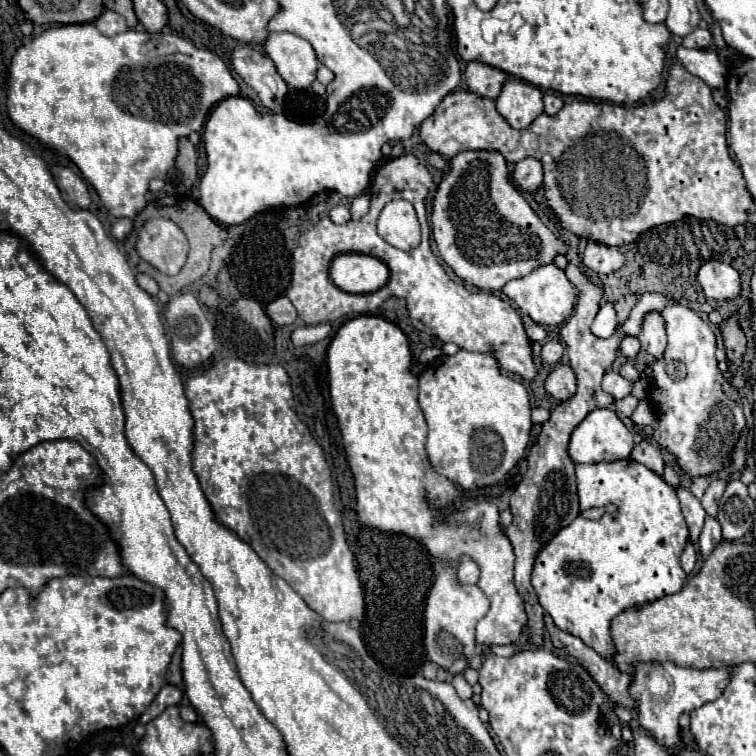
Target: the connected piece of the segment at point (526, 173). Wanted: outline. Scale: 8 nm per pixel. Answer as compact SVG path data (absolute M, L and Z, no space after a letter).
M524 158L516 164L512 180L528 192L534 192L542 184L542 164L536 158Z

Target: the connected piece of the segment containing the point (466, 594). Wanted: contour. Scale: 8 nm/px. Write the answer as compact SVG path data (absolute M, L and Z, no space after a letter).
M442 566L430 588L430 594L426 598L426 610L424 610L424 618L426 618L424 644L426 644L428 658L446 670L452 666L454 660L470 658L476 646L474 626L486 612L488 612L488 600L480 592L480 588L478 586L458 586L454 582L454 568Z

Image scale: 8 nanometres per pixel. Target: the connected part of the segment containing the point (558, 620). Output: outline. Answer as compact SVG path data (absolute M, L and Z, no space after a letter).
M632 458L616 462L578 464L576 484L580 510L604 508L608 504L614 504L616 512L604 514L600 520L586 520L578 516L568 528L562 528L550 540L550 544L544 546L544 552L540 552L540 556L536 558L532 570L532 586L538 594L542 608L550 614L550 618L560 630L580 638L602 658L610 660L618 654L610 628L612 620L618 614L682 590L686 574L680 568L680 554L688 542L688 530L680 512L676 488L666 484L662 476L656 476L652 470L648 470L644 464L634 462Z

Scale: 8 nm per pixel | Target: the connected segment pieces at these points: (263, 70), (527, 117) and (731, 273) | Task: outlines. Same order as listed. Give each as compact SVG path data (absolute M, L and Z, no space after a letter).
M240 46L232 52L232 66L244 78L244 82L256 90L258 98L268 110L276 112L282 109L288 86L266 54Z
M510 78L496 98L496 108L512 128L528 128L544 112L542 90L530 82Z
M708 260L700 266L696 274L706 298L710 300L730 300L740 292L740 276L722 260Z

